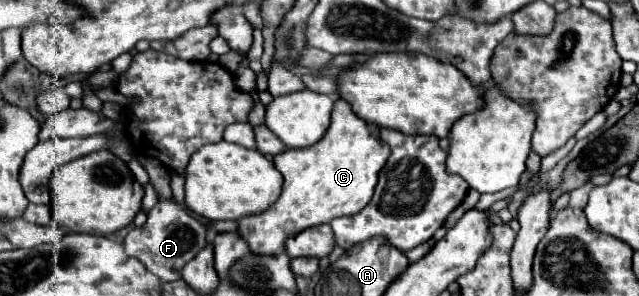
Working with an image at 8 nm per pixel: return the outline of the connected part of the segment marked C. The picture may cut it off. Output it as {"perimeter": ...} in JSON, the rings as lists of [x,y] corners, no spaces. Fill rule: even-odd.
{"perimeter":[[[336,99],[332,123],[326,135],[306,149],[286,149],[274,157],[274,165],[284,177],[282,193],[272,207],[258,215],[238,221],[238,233],[250,243],[250,251],[258,255],[276,255],[284,249],[284,241],[308,227],[330,223],[342,215],[354,215],[368,205],[378,171],[390,157],[390,147],[380,141],[380,127],[366,123],[354,115],[344,99]]]}

